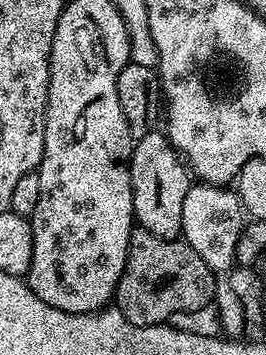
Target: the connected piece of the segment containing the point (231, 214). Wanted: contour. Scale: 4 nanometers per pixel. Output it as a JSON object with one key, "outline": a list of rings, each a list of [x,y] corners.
{"outline":[[[194,183],[185,194],[181,210],[182,239],[193,248],[216,276],[223,276],[236,265],[236,246],[245,225],[245,212],[238,195],[228,187]]]}

